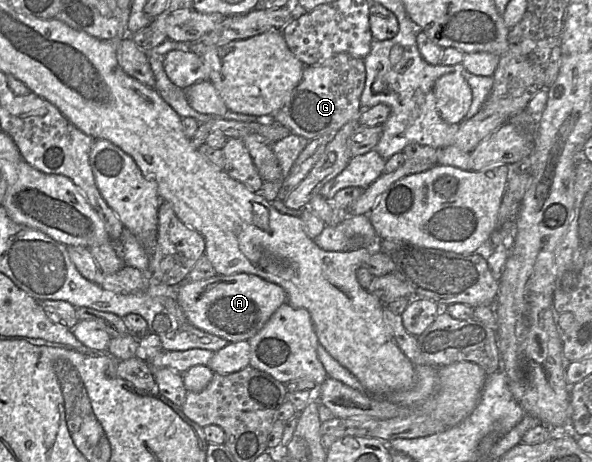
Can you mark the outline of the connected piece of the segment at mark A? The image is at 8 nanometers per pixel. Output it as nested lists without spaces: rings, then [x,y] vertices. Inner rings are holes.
[[[237,273],[199,281],[185,280],[177,287],[177,299],[192,325],[228,342],[238,342],[256,335],[274,312],[287,302],[287,293],[280,285],[257,275]]]

